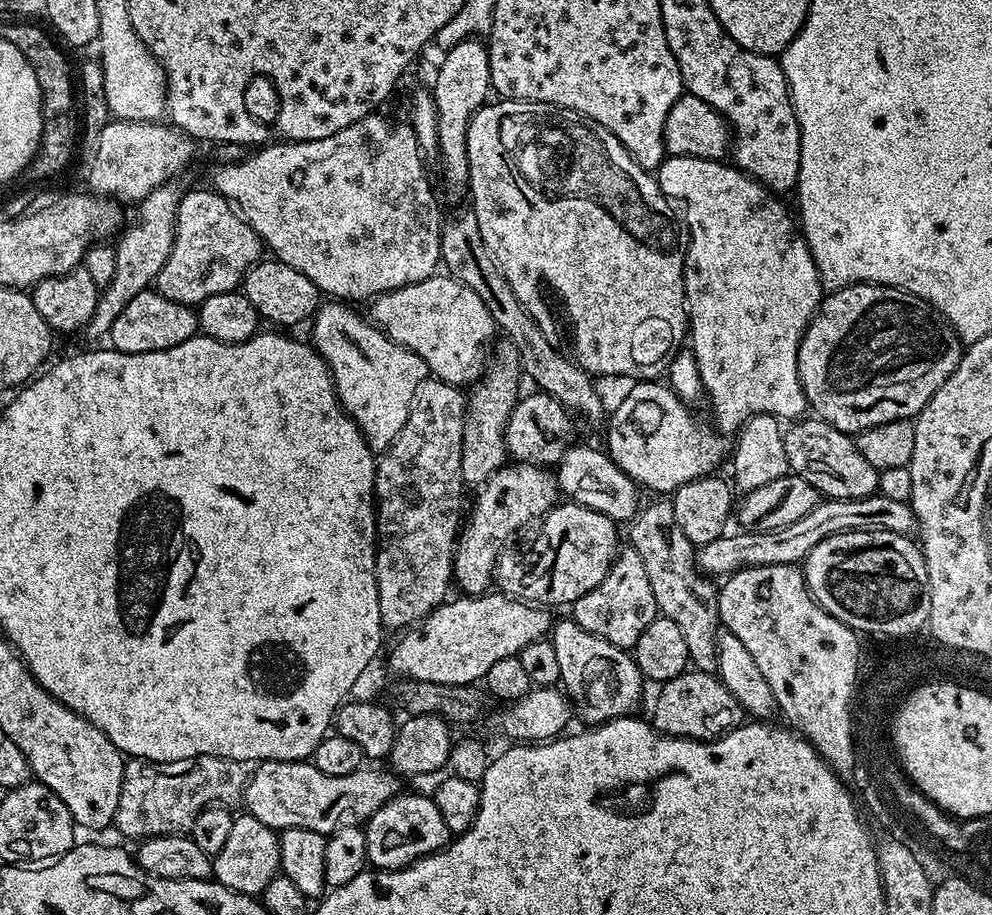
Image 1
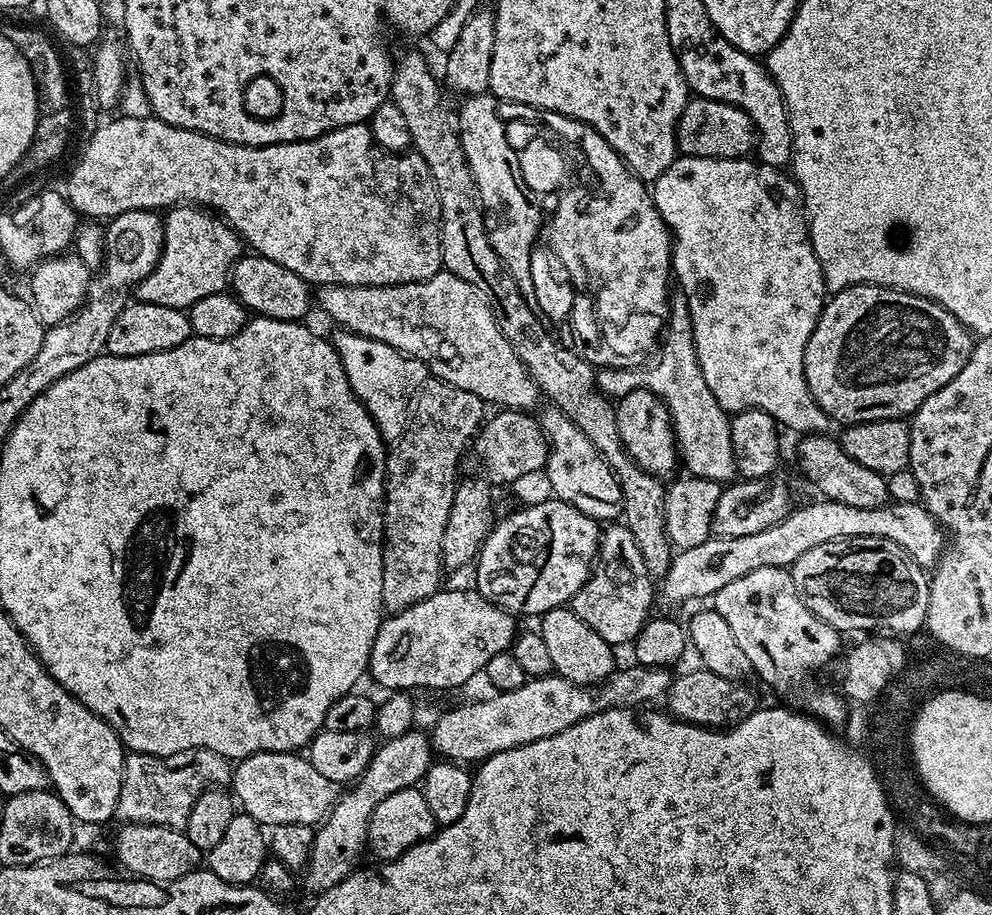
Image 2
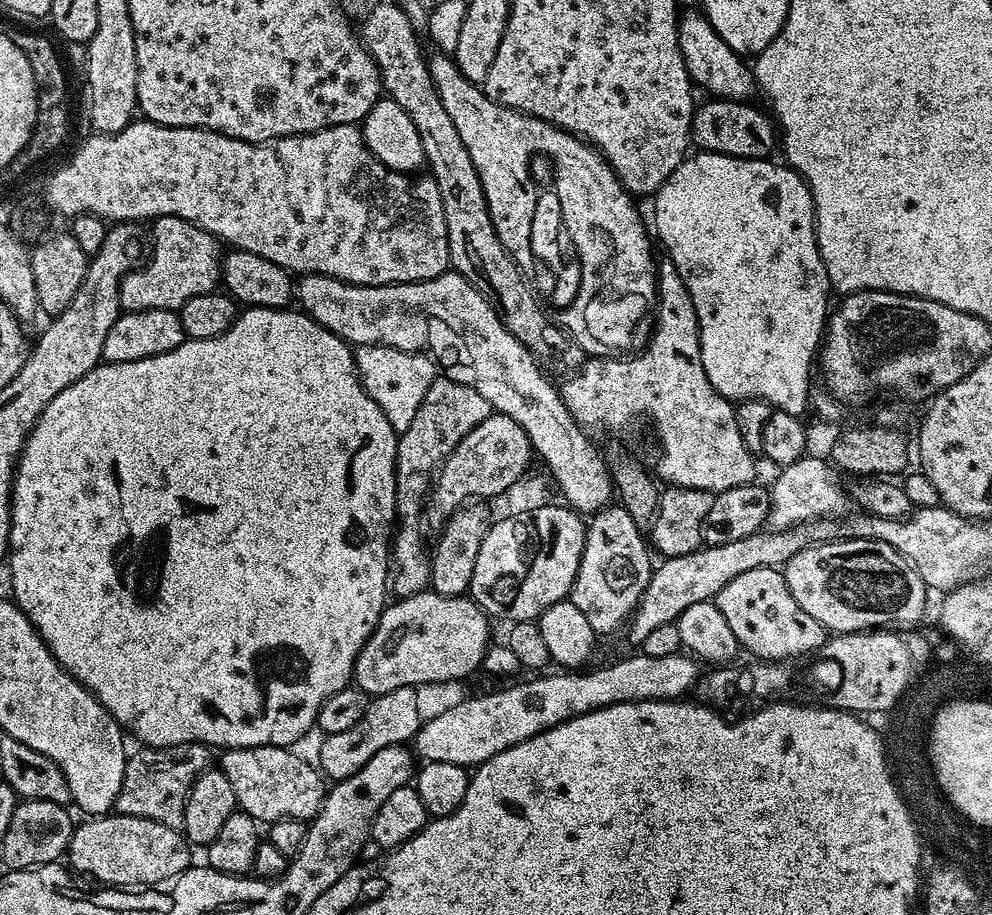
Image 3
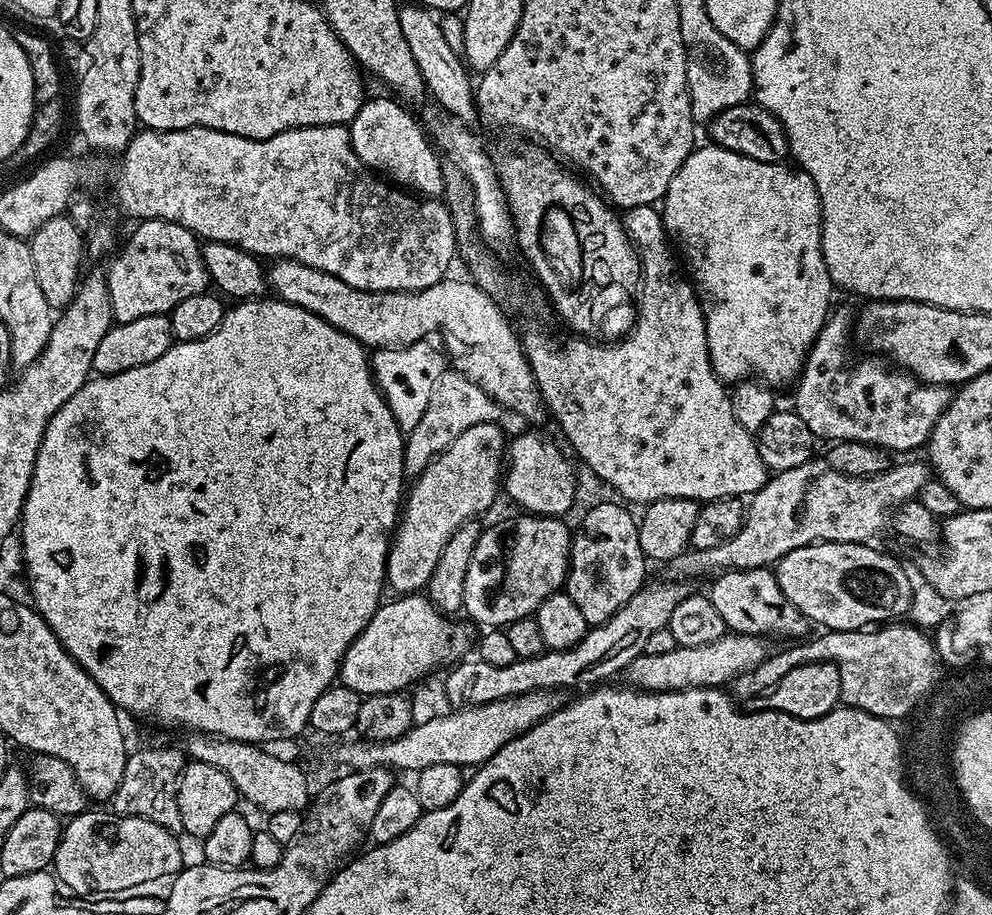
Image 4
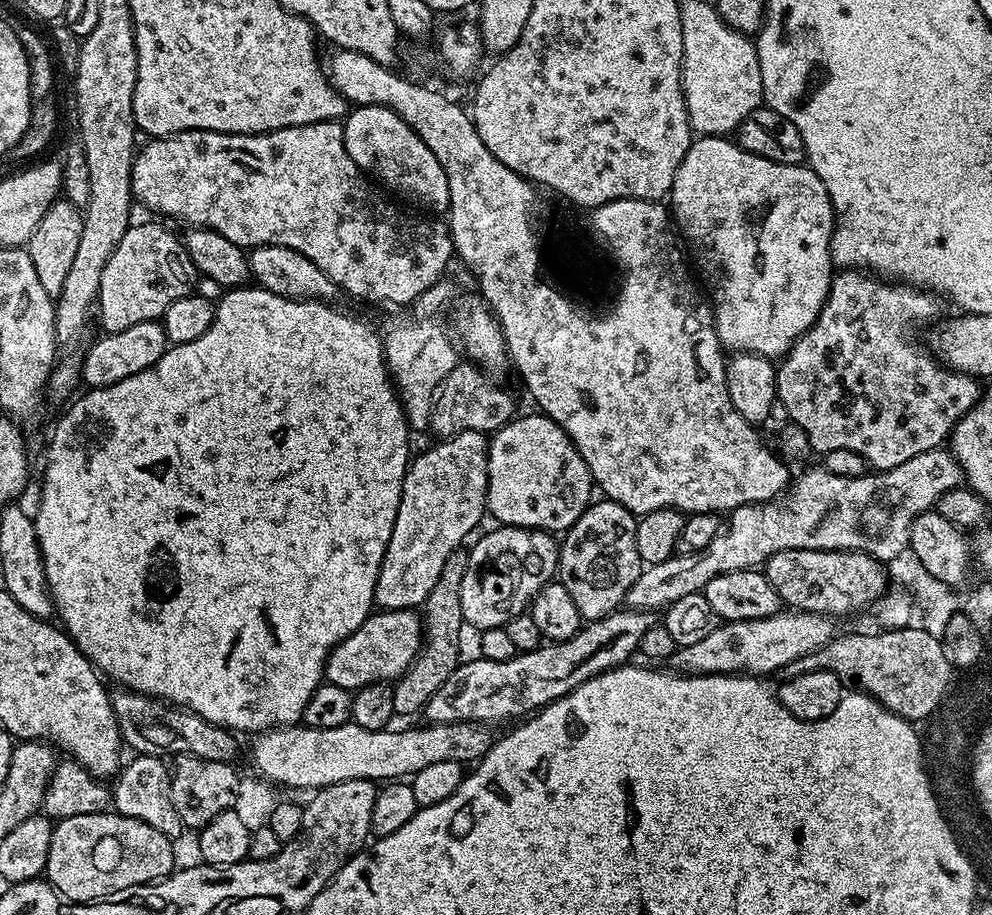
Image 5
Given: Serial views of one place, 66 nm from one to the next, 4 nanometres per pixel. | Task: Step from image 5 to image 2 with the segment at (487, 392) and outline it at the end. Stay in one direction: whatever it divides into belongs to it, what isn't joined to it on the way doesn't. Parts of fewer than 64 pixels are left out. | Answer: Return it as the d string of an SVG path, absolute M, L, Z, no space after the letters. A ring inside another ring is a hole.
M433 379L425 383L423 389L416 393L414 403L410 409L410 419L407 430L387 449L384 462L384 553L382 554L382 602L389 613L395 614L409 608L412 604L422 602L430 598L435 592L441 591L440 575L445 575L446 569L442 562L442 534L446 534L446 522L450 518L450 506L454 502L458 475L456 471L460 468L460 459L464 451L469 451L470 441L480 431L486 419L485 401L478 398L478 394L470 394L470 390L458 390L458 386L450 386L444 381Z

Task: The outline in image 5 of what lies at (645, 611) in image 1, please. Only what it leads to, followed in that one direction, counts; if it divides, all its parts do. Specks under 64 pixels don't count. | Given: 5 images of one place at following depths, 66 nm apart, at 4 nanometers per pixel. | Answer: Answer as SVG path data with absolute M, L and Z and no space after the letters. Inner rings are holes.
M598 500L589 503L558 544L558 583L566 586L585 621L600 620L617 611L624 604L630 586L638 582L642 567L636 545L637 517L618 502Z

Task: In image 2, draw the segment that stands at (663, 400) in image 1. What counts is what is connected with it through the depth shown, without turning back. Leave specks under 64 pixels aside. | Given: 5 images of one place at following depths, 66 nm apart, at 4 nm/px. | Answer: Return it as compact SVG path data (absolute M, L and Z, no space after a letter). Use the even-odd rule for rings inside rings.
M636 388L619 397L615 409L620 441L634 463L661 478L667 477L667 472L674 471L676 464L678 468L676 431L672 428L672 419L663 400L647 388Z

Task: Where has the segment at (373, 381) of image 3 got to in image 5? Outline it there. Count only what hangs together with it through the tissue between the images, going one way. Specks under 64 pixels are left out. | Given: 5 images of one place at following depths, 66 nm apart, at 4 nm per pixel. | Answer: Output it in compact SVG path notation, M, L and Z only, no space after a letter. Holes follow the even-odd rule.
M420 316L409 324L394 325L388 336L386 334L383 337L384 361L388 364L388 375L391 376L400 402L404 405L404 414L408 417L408 426L413 433L429 431L438 386L458 362L457 345L450 332L449 336L444 329L442 317Z

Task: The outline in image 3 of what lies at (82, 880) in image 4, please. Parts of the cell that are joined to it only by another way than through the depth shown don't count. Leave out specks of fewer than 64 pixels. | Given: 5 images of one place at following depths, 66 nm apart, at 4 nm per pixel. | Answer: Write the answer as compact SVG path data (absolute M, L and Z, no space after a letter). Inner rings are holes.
M109 814L97 816L83 821L85 824L75 825L72 837L68 843L66 853L67 863L73 873L81 872L84 876L93 876L100 886L160 886L165 882L171 882L182 875L193 863L192 852L187 840L177 829L170 826L162 826L162 822L154 822L150 818L138 818L137 816L122 816Z

